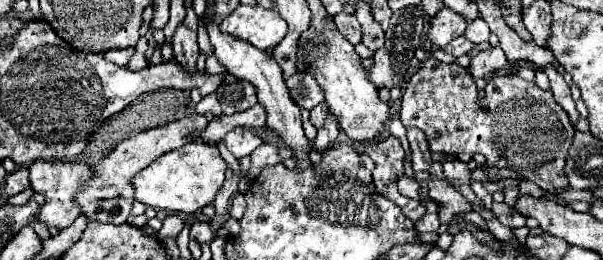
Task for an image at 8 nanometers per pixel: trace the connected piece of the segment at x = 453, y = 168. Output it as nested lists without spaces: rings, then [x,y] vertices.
[[[447,159],[447,161],[443,161],[443,173],[445,173],[445,177],[447,177],[455,187],[459,187],[461,195],[463,195],[469,203],[473,203],[473,205],[483,205],[483,203],[475,197],[475,193],[471,191],[471,181],[469,181],[469,167],[467,167],[467,163],[461,163],[461,161],[457,161],[457,159]]]

